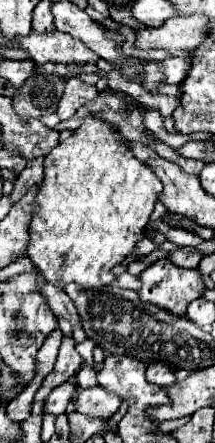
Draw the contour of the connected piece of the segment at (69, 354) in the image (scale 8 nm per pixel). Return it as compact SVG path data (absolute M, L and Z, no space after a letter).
M62 339L60 345L60 353L58 353L58 361L52 369L50 375L46 375L42 387L36 391L34 397L34 407L32 407L32 415L42 415L44 411L44 403L50 395L50 391L62 383L66 383L70 377L74 377L82 367L82 357L76 351L76 343L74 339Z

